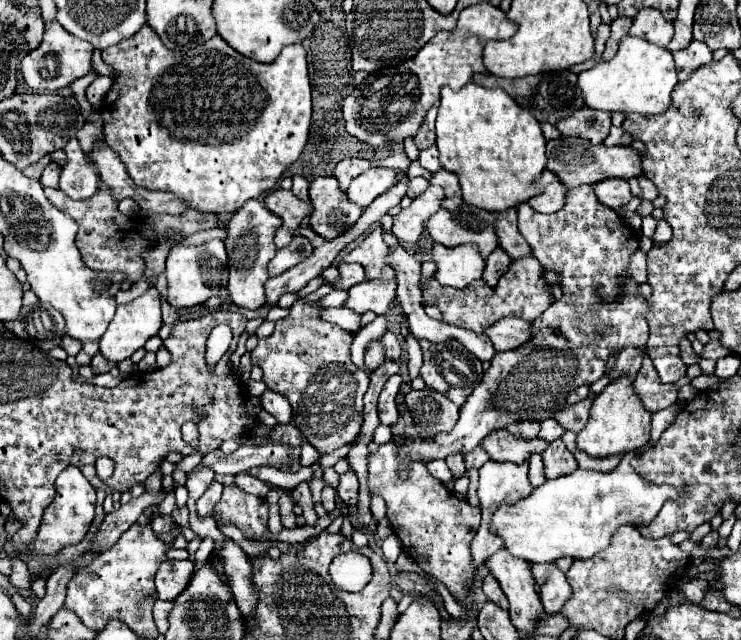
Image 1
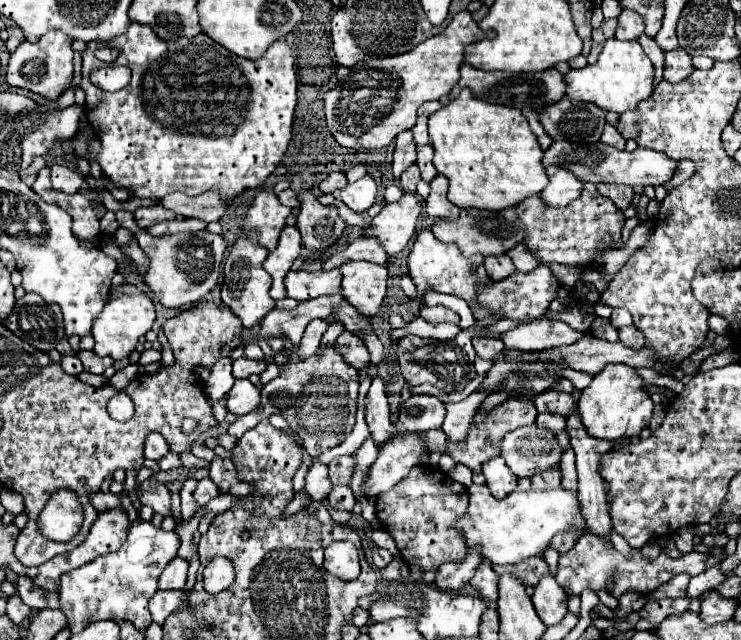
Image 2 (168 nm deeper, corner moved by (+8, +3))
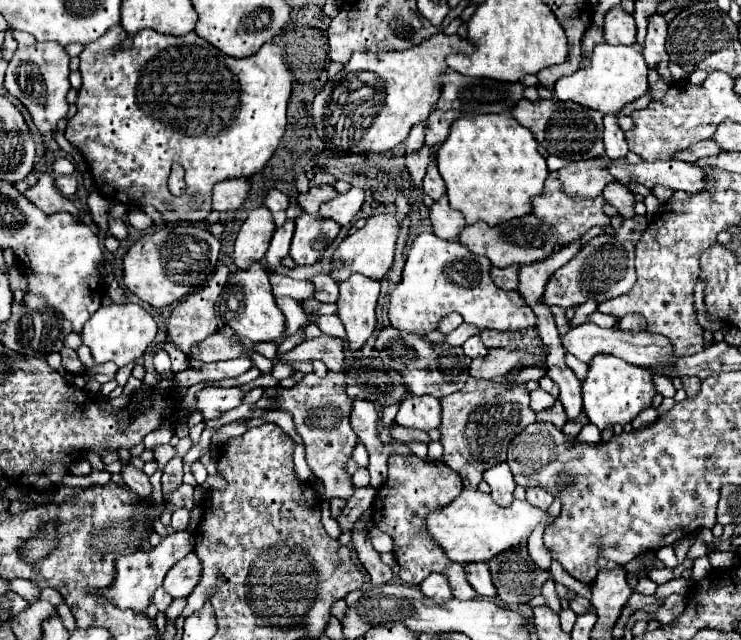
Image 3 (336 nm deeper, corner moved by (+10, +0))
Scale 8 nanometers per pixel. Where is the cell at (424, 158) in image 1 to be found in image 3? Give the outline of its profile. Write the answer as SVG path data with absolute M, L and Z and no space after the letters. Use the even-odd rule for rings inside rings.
M430 158L428 170L426 170L426 176L424 176L424 182L422 182L422 190L424 190L432 200L438 200L438 198L446 192L444 180L440 180L440 174L438 174L436 160L434 160L434 158Z

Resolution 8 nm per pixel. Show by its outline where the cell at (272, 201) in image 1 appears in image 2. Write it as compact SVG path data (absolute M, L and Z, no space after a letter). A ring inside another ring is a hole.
M260 191L248 209L248 215L244 217L242 231L258 231L258 243L268 251L274 251L278 245L278 235L286 225L290 211L292 209L284 207L272 191Z

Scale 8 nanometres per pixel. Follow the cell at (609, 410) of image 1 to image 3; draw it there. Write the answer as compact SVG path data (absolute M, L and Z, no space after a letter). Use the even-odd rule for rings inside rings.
M596 356L590 362L588 376L582 384L584 392L584 414L588 420L598 426L598 430L612 428L614 424L626 426L630 424L642 410L652 406L652 398L656 396L656 388L652 384L652 372L646 368L632 366L616 356Z

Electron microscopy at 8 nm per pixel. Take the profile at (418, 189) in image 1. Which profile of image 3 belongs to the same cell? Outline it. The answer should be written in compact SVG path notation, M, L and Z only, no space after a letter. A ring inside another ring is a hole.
M424 146L422 150L406 156L408 174L410 174L410 178L412 178L412 182L414 182L416 186L422 184L422 178L424 178L424 172L426 172L426 166L428 166L428 160L430 160L430 154L432 154L432 152L434 152L432 148Z

